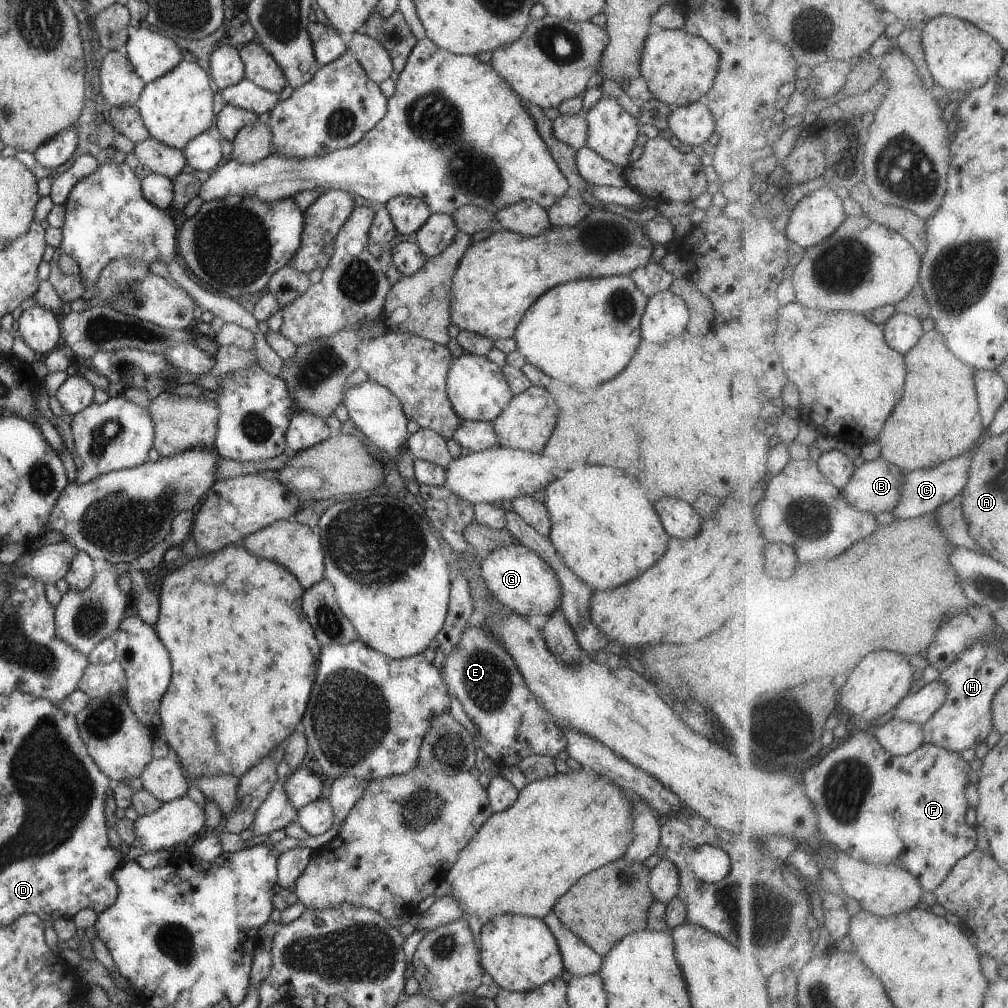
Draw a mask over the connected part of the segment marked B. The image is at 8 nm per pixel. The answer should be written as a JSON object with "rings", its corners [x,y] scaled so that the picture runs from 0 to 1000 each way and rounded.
{"rings":[[[873,452],[851,463],[836,489],[853,506],[870,512],[873,509],[887,509],[895,498],[898,468],[901,467]]]}

